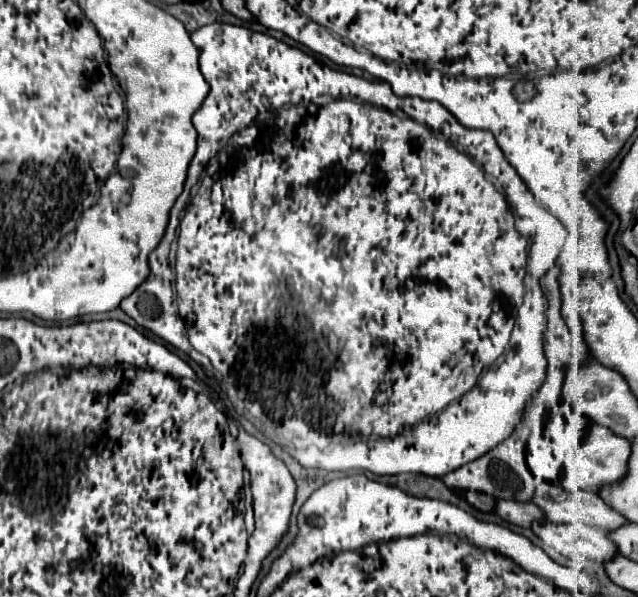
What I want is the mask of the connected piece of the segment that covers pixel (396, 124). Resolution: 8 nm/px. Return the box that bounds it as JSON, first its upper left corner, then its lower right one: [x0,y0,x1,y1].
[121,24,577,502]

